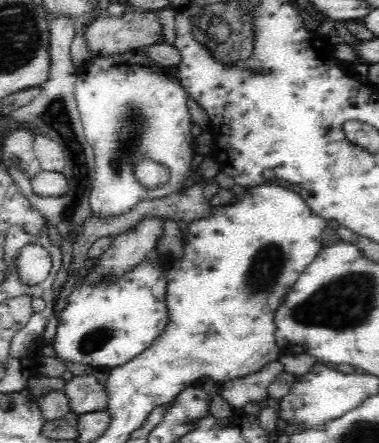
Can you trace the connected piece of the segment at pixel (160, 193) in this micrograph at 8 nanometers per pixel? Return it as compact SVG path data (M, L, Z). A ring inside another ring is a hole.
M139 47L109 56L98 54L91 57L77 68L73 94L86 140L95 153L95 180L89 198L92 214L105 218L125 214L141 201L160 199L178 192L181 181L187 175L195 173L191 171L195 140L191 134L191 114L187 110L187 91L179 86L165 65L159 66L157 61L151 60L147 48ZM144 159L169 170L170 179L165 184L150 189L136 176L136 165Z

